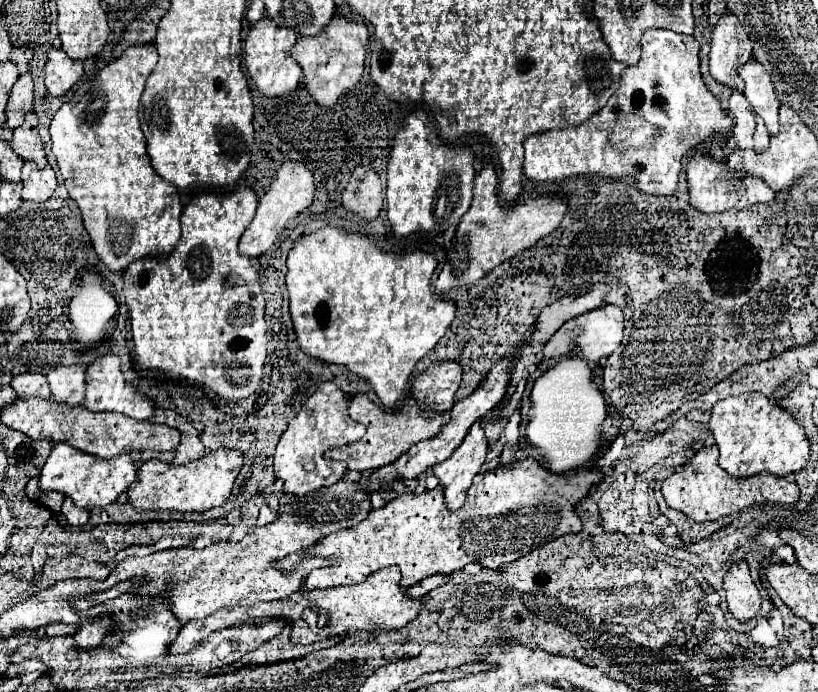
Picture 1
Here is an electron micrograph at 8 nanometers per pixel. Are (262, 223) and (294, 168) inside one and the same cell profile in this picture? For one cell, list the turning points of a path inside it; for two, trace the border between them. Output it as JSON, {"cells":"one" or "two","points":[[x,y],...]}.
{"cells":"one","points":[[286,197]]}

